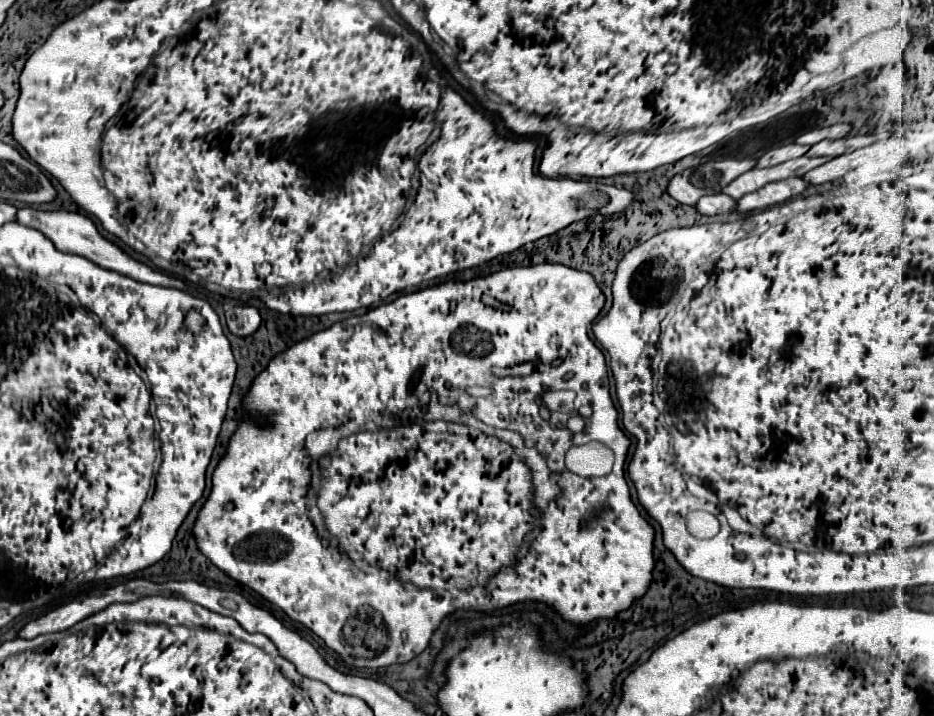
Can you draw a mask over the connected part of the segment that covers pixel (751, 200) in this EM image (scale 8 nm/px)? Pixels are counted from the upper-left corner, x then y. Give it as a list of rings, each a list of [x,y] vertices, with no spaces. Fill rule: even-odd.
[[[791,177],[791,179],[783,179],[783,181],[775,181],[775,183],[767,183],[761,191],[753,191],[747,193],[745,197],[741,197],[737,201],[735,211],[747,213],[747,211],[757,211],[757,209],[767,209],[771,205],[783,203],[791,197],[797,197],[803,193],[805,189],[805,179],[803,177]]]

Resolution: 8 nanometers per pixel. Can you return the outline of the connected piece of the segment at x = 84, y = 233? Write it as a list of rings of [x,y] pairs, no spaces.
[[[25,207],[25,209],[19,209],[17,213],[17,221],[21,225],[27,225],[27,227],[33,227],[33,229],[39,229],[45,237],[49,237],[53,241],[53,245],[59,249],[59,251],[65,251],[65,253],[75,253],[75,255],[81,255],[81,257],[87,257],[89,261],[105,267],[105,269],[111,269],[111,271],[117,271],[117,273],[123,273],[127,277],[133,277],[137,281],[145,281],[149,285],[165,285],[165,287],[175,287],[175,289],[187,289],[187,285],[177,279],[177,277],[171,277],[167,273],[161,273],[161,271],[155,271],[135,259],[131,259],[127,253],[121,251],[119,245],[115,245],[113,241],[109,239],[103,239],[103,235],[97,231],[95,223],[81,215],[81,213],[69,213],[69,211],[39,211],[39,209],[31,209],[31,207]]]

